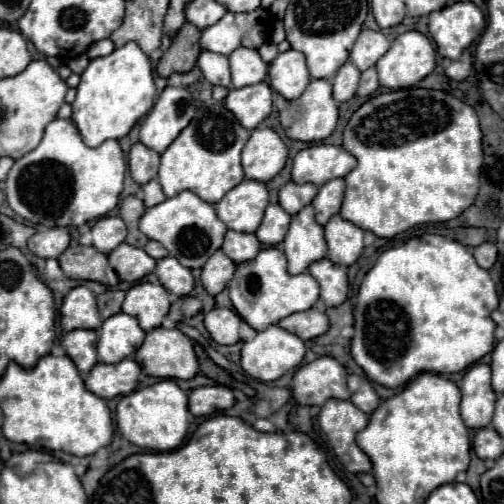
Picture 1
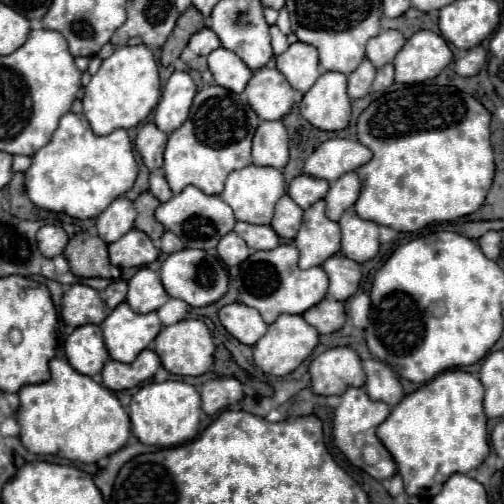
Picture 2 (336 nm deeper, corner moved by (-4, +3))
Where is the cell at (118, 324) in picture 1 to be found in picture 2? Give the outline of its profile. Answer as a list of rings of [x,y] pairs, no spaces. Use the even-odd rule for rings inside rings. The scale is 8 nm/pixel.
[[[122,302],[110,312],[100,328],[104,332],[110,358],[118,362],[132,362],[144,348],[152,344],[162,324],[156,312],[136,314],[126,302]]]

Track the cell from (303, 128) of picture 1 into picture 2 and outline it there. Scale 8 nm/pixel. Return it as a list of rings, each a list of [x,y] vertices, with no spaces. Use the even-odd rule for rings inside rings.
[[[324,72],[298,104],[302,118],[320,130],[342,130],[350,120],[350,98],[346,94],[346,76]]]

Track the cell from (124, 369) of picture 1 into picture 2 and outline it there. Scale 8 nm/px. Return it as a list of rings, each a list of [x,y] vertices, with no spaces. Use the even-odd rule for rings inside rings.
[[[142,350],[132,364],[108,360],[102,368],[102,384],[112,392],[134,388],[154,376],[160,360],[154,350]]]

